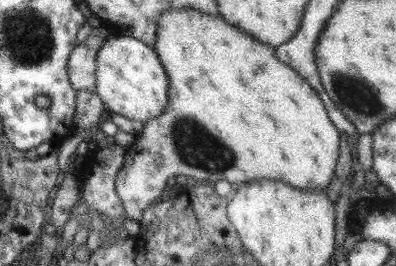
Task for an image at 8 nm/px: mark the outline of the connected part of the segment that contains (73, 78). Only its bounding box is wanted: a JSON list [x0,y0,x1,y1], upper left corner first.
[67,25,109,93]

